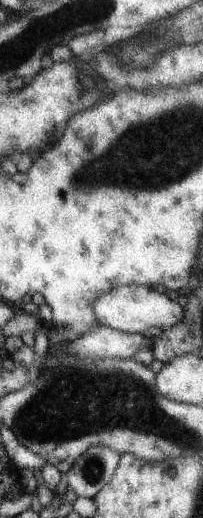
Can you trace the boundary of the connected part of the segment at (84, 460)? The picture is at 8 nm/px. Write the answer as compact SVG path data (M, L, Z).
M90 448L70 468L67 474L68 488L78 497L94 498L114 476L120 458L120 454L110 448Z

